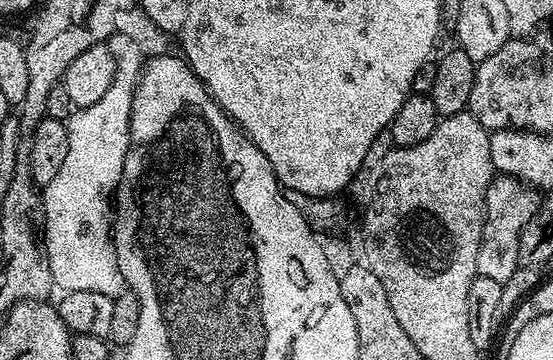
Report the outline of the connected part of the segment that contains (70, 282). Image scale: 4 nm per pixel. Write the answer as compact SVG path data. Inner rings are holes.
M141 50L134 53L133 58L126 58L117 65L121 73L111 82L107 94L95 102L95 106L76 109L69 116L69 137L67 138L67 159L59 169L59 174L44 185L45 222L43 225L43 245L45 256L49 259L51 274L58 289L65 292L75 290L92 290L94 294L118 296L126 291L127 285L119 270L119 262L113 245L111 227L111 201L117 191L117 183L123 174L123 162L129 149L129 123L131 122L131 102L137 89L137 79L145 66L146 53Z

